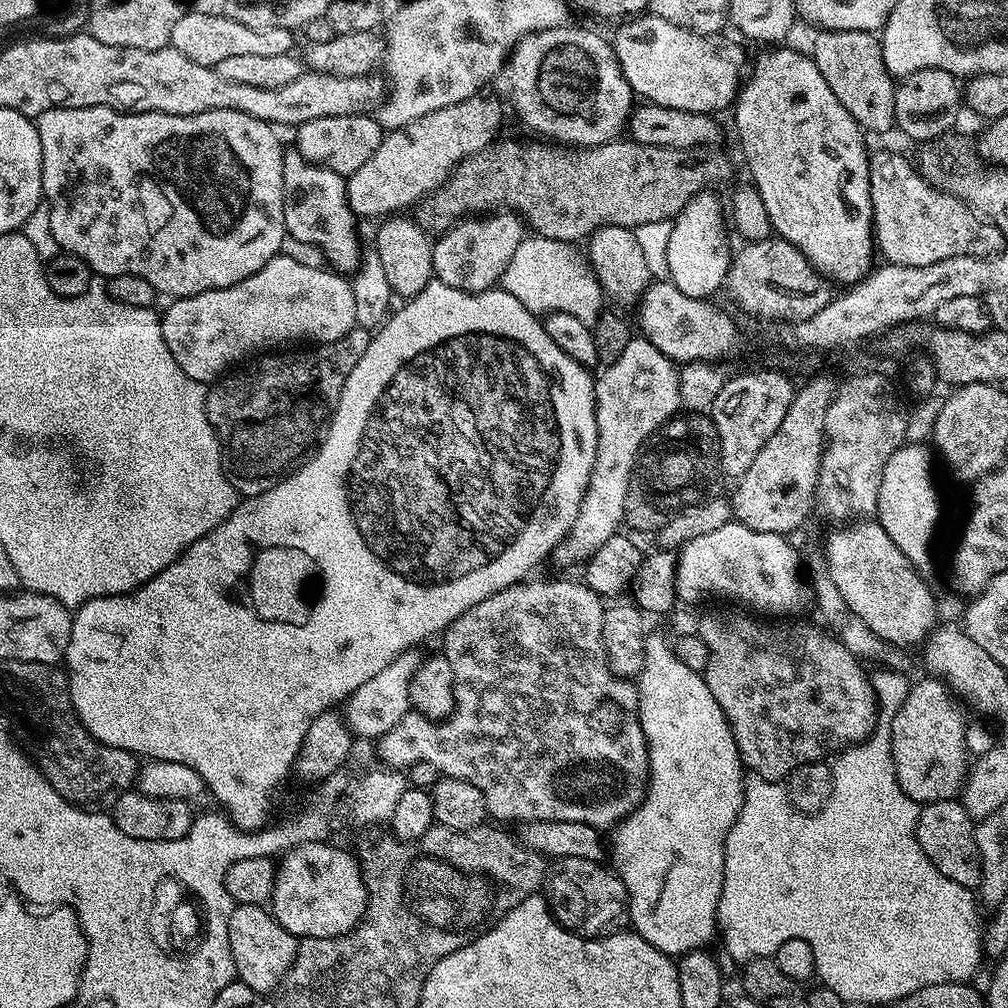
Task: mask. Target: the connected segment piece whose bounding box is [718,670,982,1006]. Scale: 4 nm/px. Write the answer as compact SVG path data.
M876 670L870 679L872 689L876 692L878 705L878 720L876 728L861 744L853 744L844 749L835 757L832 764L834 790L830 794L830 802L822 811L814 816L806 816L797 812L788 802L788 793L785 785L780 782L763 780L755 774L745 775L744 778L744 805L726 838L724 847L724 885L720 895L720 911L718 913L718 928L724 932L724 948L739 962L747 962L754 956L772 956L782 946L782 942L790 942L790 938L802 938L802 942L810 942L810 950L814 950L816 976L823 987L834 990L838 998L842 998L845 1005L852 1004L888 1004L895 1005L897 1000L906 998L906 994L914 994L914 990L922 990L922 986L934 986L949 982L960 982L979 966L982 961L982 920L976 917L978 900L973 889L958 886L946 874L942 874L922 854L922 846L918 846L916 837L916 823L920 817L920 808L916 801L907 796L898 786L898 778L894 770L892 757L892 726L891 722L897 710L907 698L910 691L910 680L904 677L900 670Z

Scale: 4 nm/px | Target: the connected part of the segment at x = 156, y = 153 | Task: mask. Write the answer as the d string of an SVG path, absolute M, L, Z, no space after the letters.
M55 108L46 110L42 115L35 117L34 123L40 141L42 142L42 186L44 187L43 199L50 210L50 228L53 230L54 239L60 247L60 251L69 252L78 258L82 258L90 265L93 273L97 277L109 278L116 275L138 275L150 282L156 288L157 293L168 295L168 298L179 298L182 296L193 296L202 294L206 290L218 290L219 288L229 288L262 270L266 262L270 262L280 251L284 231L284 179L282 178L282 162L284 161L285 145L280 145L280 140L276 137L277 129L268 124L265 120L254 118L250 114L242 114L238 110L210 110L202 114L193 116L175 116L174 114L162 114L161 112L117 112L114 108Z

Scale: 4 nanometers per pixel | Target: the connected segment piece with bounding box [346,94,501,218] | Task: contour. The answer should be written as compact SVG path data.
M474 95L454 106L414 118L414 122L406 126L391 129L378 150L374 150L374 154L366 158L366 163L347 177L348 205L352 213L358 218L388 218L403 213L400 212L403 208L419 205L438 186L447 182L462 161L493 143L500 128L501 101L484 95Z

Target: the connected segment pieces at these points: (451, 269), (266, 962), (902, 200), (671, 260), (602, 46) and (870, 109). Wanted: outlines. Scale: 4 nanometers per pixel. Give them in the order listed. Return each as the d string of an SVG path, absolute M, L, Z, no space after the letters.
M508 210L461 220L432 245L432 271L435 279L447 288L463 292L486 292L495 289L503 281L506 266L510 266L510 258L514 258L514 250L518 250L524 239L524 221Z
M237 904L233 907L228 923L230 930L230 954L234 958L234 966L239 983L250 986L250 990L261 994L271 994L280 985L280 980L290 970L290 966L296 960L296 945L298 937L290 934L276 921L275 916L267 907L258 904Z
M880 152L871 157L868 165L867 199L872 205L874 244L889 264L898 266L930 266L942 258L963 256L998 256L1005 251L1006 238L998 226L989 222L968 204L945 192L939 192L920 175L917 165L896 152Z
M705 190L690 198L672 225L667 250L669 269L674 270L674 280L682 294L699 300L715 297L715 292L725 287L728 265L733 258L733 253L728 252L728 236L723 228L726 220L720 217L720 200L714 195L713 191Z
M572 27L546 28L523 36L500 67L494 87L501 92L501 97L508 96L521 122L528 128L537 128L544 135L541 137L551 138L564 146L576 144L572 146L594 148L598 144L610 144L627 129L628 117L634 107L634 93L616 61L616 50L609 37L607 40L588 28Z
M819 31L810 54L833 90L838 102L846 107L863 131L886 132L895 125L895 81L885 68L881 39L866 31Z

